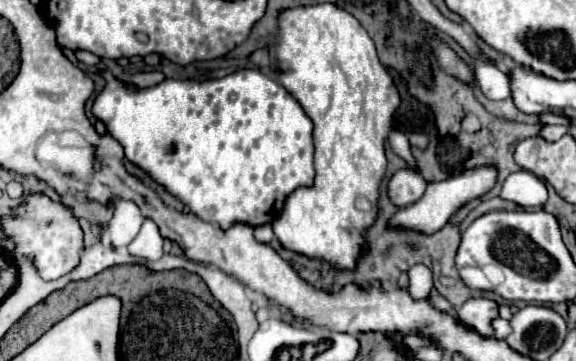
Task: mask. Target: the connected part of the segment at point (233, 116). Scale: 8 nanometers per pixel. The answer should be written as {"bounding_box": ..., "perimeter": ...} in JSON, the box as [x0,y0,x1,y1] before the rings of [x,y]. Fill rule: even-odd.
{"bounding_box":[92,70,314,228],"perimeter":[[[240,70],[236,74],[218,78],[218,80],[206,80],[206,82],[196,82],[196,80],[164,80],[158,86],[146,88],[146,90],[136,90],[136,88],[126,88],[120,80],[116,78],[108,78],[106,88],[96,96],[92,112],[96,118],[100,118],[108,132],[124,146],[126,158],[134,164],[138,164],[142,170],[146,170],[158,184],[166,186],[168,192],[172,192],[178,200],[182,200],[198,218],[202,218],[204,222],[212,222],[212,224],[220,224],[220,228],[228,228],[234,222],[246,222],[250,226],[260,226],[266,222],[272,222],[278,212],[284,206],[286,196],[296,190],[298,186],[310,186],[314,180],[314,172],[312,172],[312,122],[310,118],[304,114],[302,106],[290,96],[290,92],[274,82],[272,78],[268,78],[266,74],[262,74],[260,70]]]}

